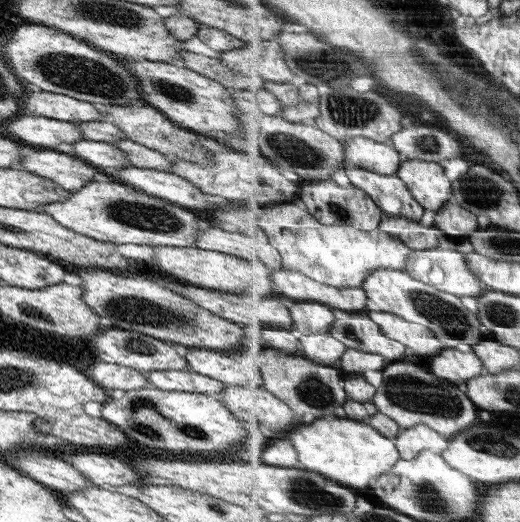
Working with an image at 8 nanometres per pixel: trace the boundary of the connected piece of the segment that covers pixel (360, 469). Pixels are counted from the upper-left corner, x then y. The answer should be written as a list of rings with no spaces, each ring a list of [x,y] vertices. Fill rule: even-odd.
[[[348,418],[316,419],[313,423],[295,425],[293,431],[288,431],[285,436],[297,449],[303,469],[317,472],[327,479],[360,492],[370,491],[375,479],[392,471],[401,460],[394,440],[388,439],[371,424]]]

